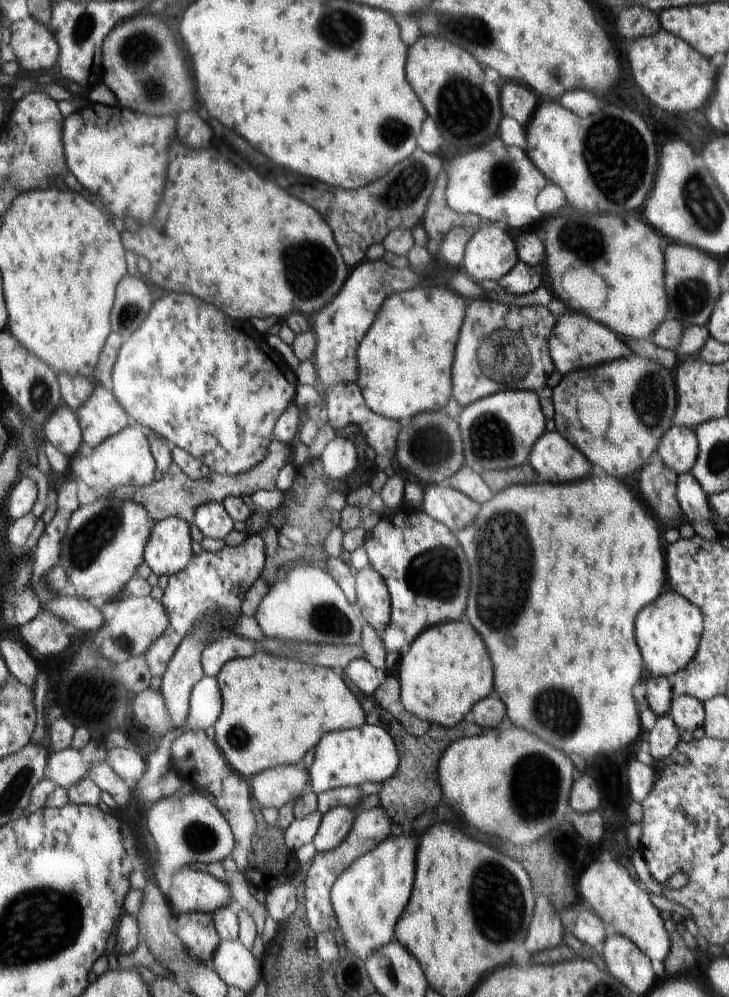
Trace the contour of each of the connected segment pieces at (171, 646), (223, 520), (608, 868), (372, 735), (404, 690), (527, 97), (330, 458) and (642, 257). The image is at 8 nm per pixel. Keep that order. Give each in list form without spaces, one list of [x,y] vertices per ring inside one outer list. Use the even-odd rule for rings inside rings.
[[[250,535],[235,547],[224,545],[216,553],[203,550],[198,555],[193,554],[190,564],[183,571],[169,576],[161,599],[161,603],[170,617],[169,625],[164,634],[155,640],[145,652],[153,676],[164,676],[169,662],[175,656],[177,648],[184,638],[193,633],[198,624],[208,621],[212,613],[220,611],[221,615],[228,615],[232,620],[239,617],[246,592],[261,576],[264,562],[266,559],[263,538]]]
[[[210,501],[196,510],[193,518],[196,528],[208,538],[226,538],[234,529],[233,518],[228,514],[222,503]]]
[[[603,856],[588,865],[578,879],[577,889],[580,899],[590,904],[590,909],[600,916],[609,932],[625,935],[632,940],[646,955],[649,955],[649,959],[654,963],[654,970],[658,970],[658,978],[662,978],[664,976],[662,962],[670,952],[668,934],[646,890],[638,888],[638,884],[626,872],[624,864],[620,864],[620,859]]]
[[[365,723],[360,728],[340,729],[324,734],[309,767],[310,788],[316,794],[339,786],[360,786],[388,781],[398,770],[400,762],[393,737],[385,727]]]
[[[462,619],[425,630],[401,657],[397,676],[401,679],[401,701],[405,709],[446,728],[460,724],[464,714],[490,696],[492,684],[496,684],[493,659],[476,628]]]
[[[508,82],[502,88],[502,110],[506,116],[516,119],[524,128],[534,117],[536,110],[536,93],[530,92],[524,85]]]
[[[334,437],[319,456],[325,464],[326,474],[330,478],[342,480],[342,476],[348,476],[358,460],[356,460],[356,448],[349,439]]]
[[[570,212],[570,214],[562,214],[556,216],[545,224],[545,245],[546,245],[546,280],[548,286],[554,292],[556,298],[562,300],[566,304],[568,310],[572,312],[582,312],[596,322],[602,323],[609,327],[611,331],[615,331],[624,340],[631,339],[651,339],[654,331],[662,324],[662,320],[666,318],[666,312],[669,309],[668,291],[664,290],[664,257],[662,254],[662,246],[660,246],[660,236],[642,220],[634,218],[634,216],[614,216],[614,214],[582,214],[582,212]]]

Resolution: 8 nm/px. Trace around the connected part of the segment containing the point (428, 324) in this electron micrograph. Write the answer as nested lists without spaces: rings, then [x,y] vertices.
[[[440,286],[416,287],[386,297],[356,349],[357,382],[379,415],[399,422],[418,412],[440,410],[452,398],[452,362],[467,310],[463,296]]]

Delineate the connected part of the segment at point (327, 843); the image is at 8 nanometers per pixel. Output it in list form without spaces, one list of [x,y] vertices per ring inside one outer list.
[[[346,806],[331,808],[324,813],[312,842],[317,852],[328,852],[340,846],[352,832],[355,821],[356,818],[352,815],[350,808]]]

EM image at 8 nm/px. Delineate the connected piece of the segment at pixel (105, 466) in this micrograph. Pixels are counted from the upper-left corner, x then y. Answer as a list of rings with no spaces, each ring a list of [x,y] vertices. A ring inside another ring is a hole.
[[[129,424],[120,433],[102,441],[90,456],[78,454],[70,458],[70,464],[73,472],[86,486],[104,486],[104,488],[123,487],[126,484],[144,486],[154,480],[154,470],[157,467],[154,466],[155,458],[150,454],[150,447],[148,435],[138,426]]]

